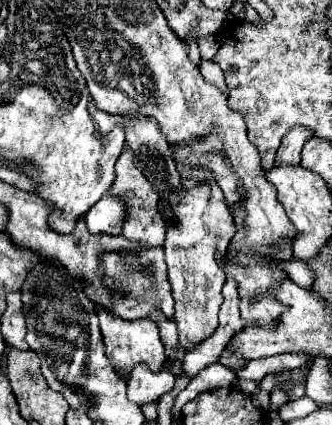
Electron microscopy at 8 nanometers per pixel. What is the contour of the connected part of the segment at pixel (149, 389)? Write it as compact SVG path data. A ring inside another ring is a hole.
M136 365L130 379L128 379L128 399L138 403L140 407L146 403L158 403L160 397L174 387L174 375L164 369L160 373L150 373L144 365Z

